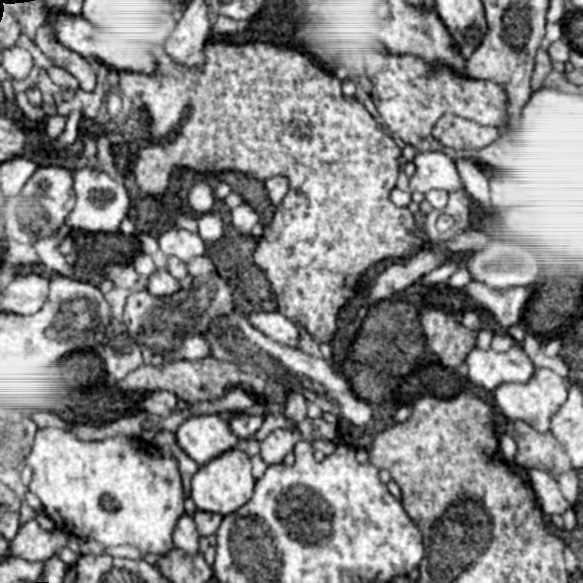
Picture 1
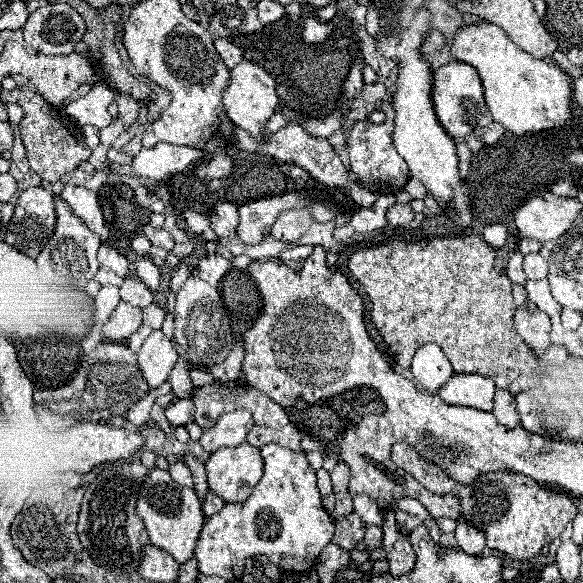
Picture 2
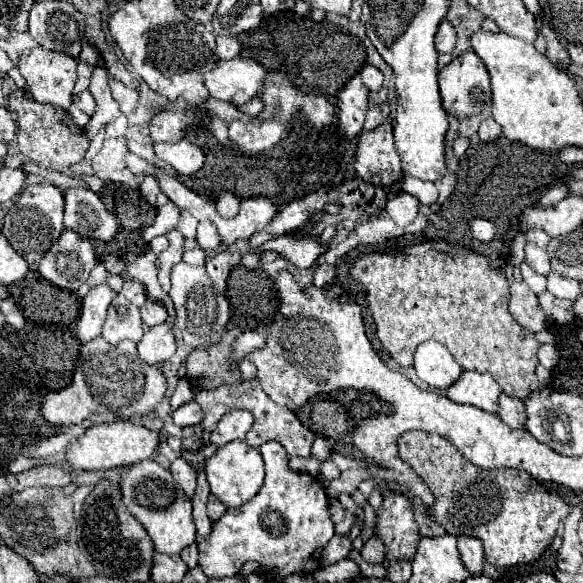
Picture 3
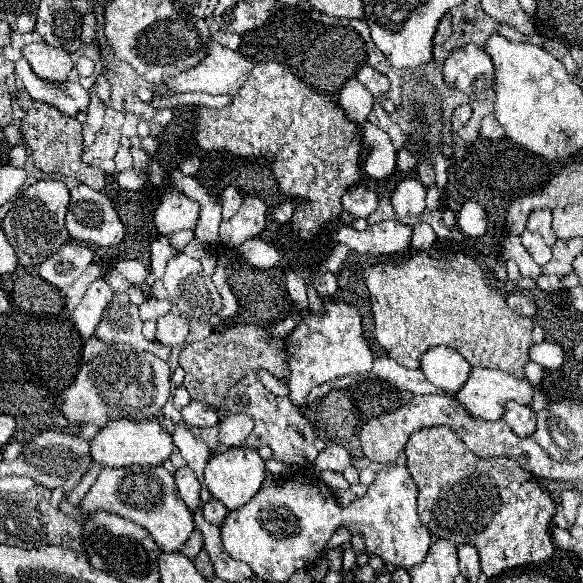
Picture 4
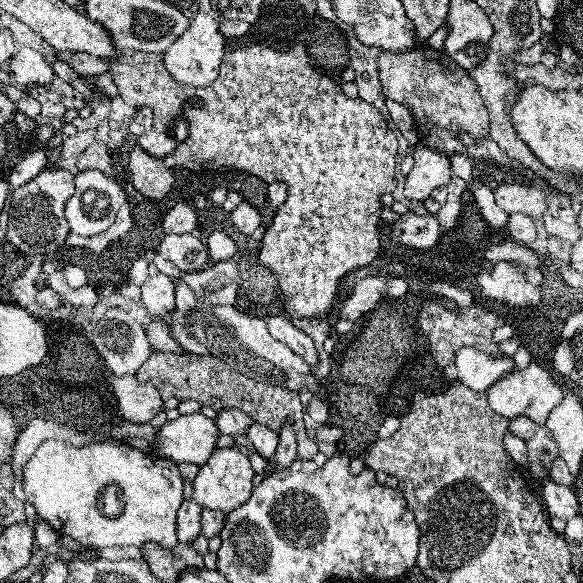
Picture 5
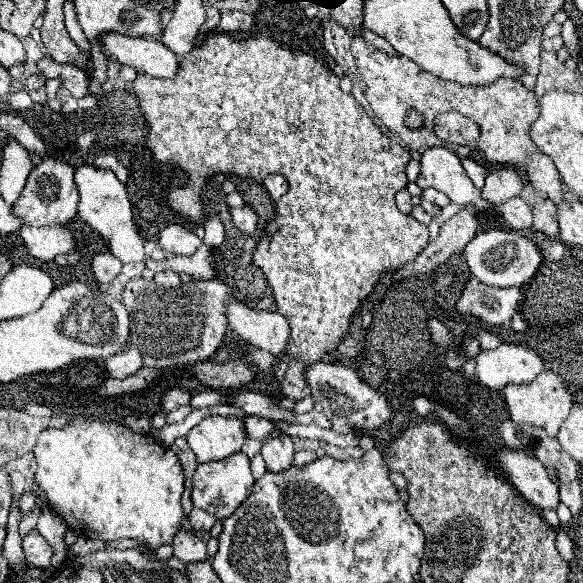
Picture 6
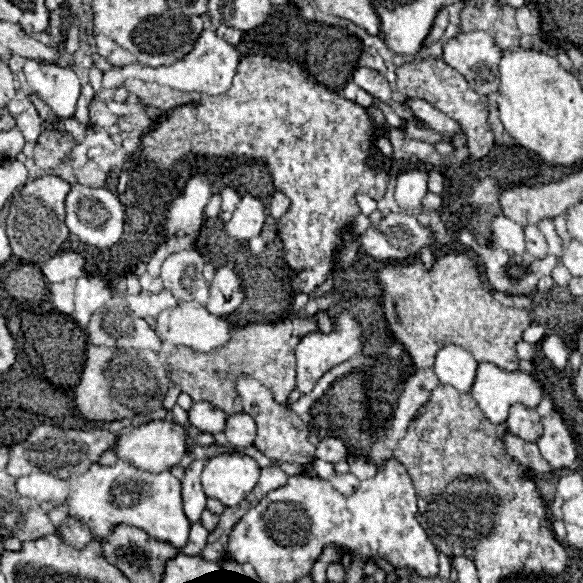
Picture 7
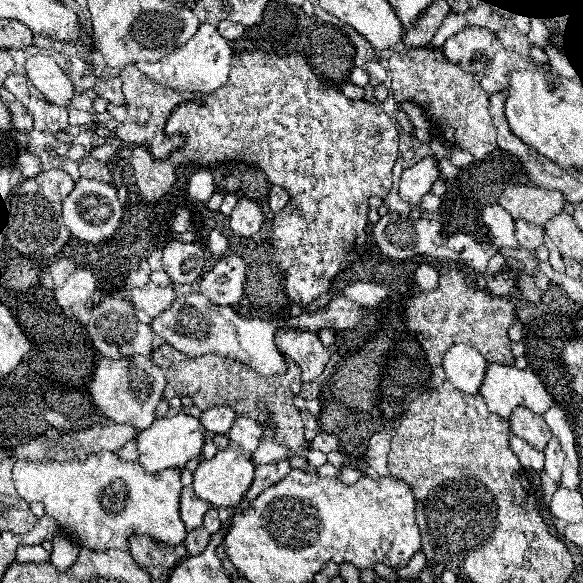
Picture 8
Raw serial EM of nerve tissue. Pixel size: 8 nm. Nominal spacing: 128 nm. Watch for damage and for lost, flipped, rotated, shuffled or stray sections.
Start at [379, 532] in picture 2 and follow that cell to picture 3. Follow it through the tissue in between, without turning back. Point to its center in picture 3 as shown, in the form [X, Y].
[374, 551]

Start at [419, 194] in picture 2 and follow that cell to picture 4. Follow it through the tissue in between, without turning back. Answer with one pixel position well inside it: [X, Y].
[433, 201]

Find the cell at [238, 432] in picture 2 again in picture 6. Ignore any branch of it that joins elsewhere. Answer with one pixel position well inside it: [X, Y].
[278, 450]

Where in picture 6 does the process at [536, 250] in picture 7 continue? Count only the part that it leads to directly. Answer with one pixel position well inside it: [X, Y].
[517, 216]

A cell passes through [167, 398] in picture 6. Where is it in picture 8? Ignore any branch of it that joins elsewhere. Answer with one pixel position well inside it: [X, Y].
[127, 390]

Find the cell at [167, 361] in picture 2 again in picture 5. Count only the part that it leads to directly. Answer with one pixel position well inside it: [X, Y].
[223, 332]

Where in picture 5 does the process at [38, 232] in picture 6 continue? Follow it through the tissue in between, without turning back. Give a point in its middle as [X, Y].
[77, 278]

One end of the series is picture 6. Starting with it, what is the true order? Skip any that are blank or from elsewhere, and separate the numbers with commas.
6, 1, 5, 8, 7, 4, 3, 2

